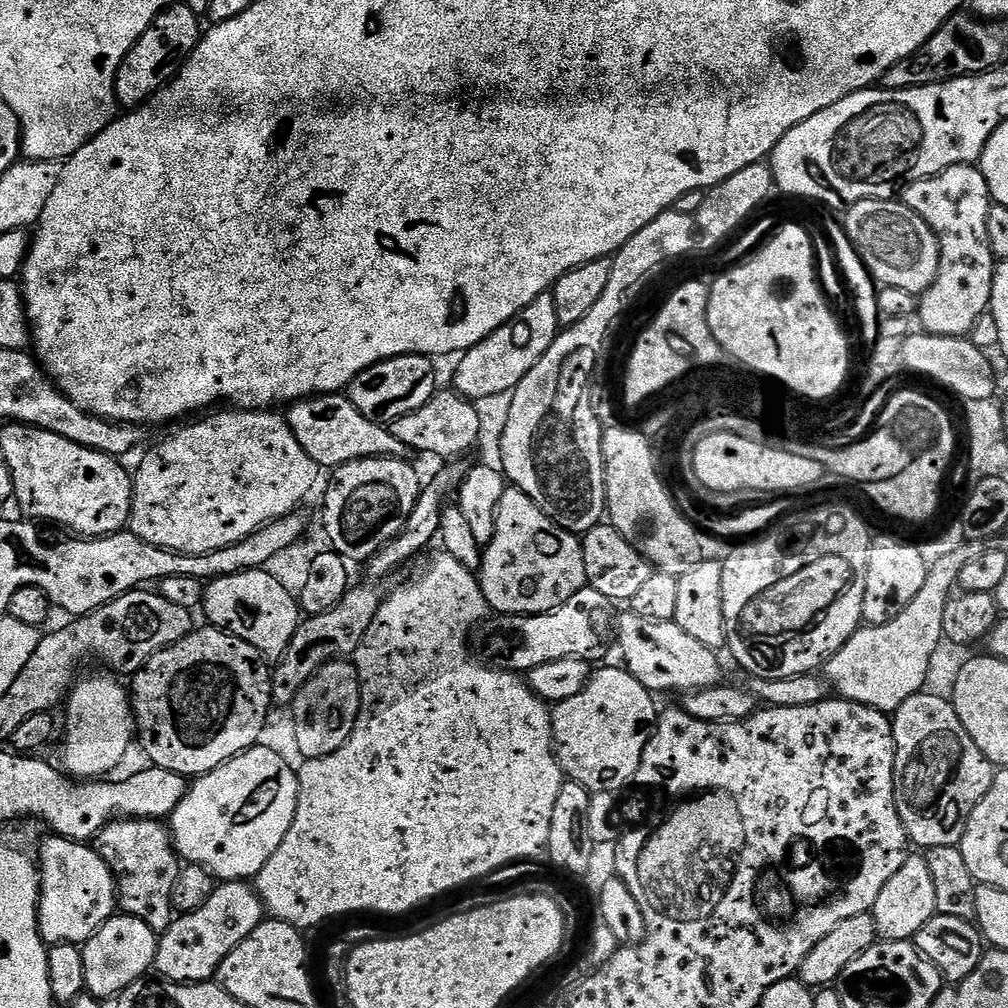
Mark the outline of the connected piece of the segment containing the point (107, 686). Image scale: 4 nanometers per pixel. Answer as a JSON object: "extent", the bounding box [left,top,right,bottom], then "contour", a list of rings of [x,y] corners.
{"extent":[60,674,134,782],"contour":[[[112,674],[108,676],[88,676],[77,679],[73,683],[67,697],[64,712],[64,724],[68,729],[64,732],[64,749],[60,756],[64,759],[62,768],[72,778],[83,778],[91,782],[97,778],[107,777],[124,760],[128,747],[134,744],[134,717],[132,714],[132,701],[127,687],[119,684],[117,677]]]}

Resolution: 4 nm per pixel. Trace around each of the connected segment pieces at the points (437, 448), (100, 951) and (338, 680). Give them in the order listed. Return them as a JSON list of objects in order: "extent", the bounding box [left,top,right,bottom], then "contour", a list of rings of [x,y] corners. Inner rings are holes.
[{"extent":[390,390,480,462],"contour":[[[438,390],[418,410],[398,418],[390,425],[394,438],[402,442],[413,453],[429,452],[432,456],[441,456],[444,462],[460,458],[463,452],[468,452],[480,440],[480,412],[475,403],[465,400],[455,390]],[[452,456],[452,457],[451,457]]]},{"extent":[83,914,157,998],"contour":[[[127,914],[113,915],[83,945],[84,965],[86,966],[85,989],[97,998],[117,996],[126,986],[149,975],[156,963],[157,933],[146,926],[137,916]],[[149,968],[149,972],[148,972]]]},{"extent":[290,659,360,760],"contour":[[[347,659],[331,660],[322,666],[302,686],[296,701],[290,705],[292,728],[296,731],[296,748],[304,760],[317,760],[334,754],[350,738],[356,729],[356,719],[360,713],[360,676],[355,663]]]}]

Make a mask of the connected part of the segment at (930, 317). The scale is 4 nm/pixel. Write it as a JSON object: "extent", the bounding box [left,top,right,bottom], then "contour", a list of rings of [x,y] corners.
{"extent":[902,164,998,337],"contour":[[[976,164],[950,166],[930,178],[922,178],[909,184],[903,189],[902,202],[927,222],[932,233],[938,238],[940,247],[938,274],[918,300],[918,321],[920,320],[921,326],[924,327],[923,331],[930,336],[967,337],[968,331],[979,322],[980,315],[988,312],[992,279],[998,263],[990,250],[990,237],[986,235],[986,214],[994,203],[986,186],[986,178]]]}

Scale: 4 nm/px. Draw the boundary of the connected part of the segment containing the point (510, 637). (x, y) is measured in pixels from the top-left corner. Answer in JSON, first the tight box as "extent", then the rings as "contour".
{"extent":[470,587,618,674],"contour":[[[582,587],[578,594],[571,596],[562,606],[549,612],[535,614],[496,614],[491,618],[481,619],[472,629],[470,652],[485,668],[495,668],[497,672],[514,672],[527,674],[534,666],[542,666],[545,662],[558,662],[558,658],[582,658],[589,662],[597,662],[608,651],[613,651],[614,637],[618,632],[617,605],[606,594],[598,594],[598,590]]]}

